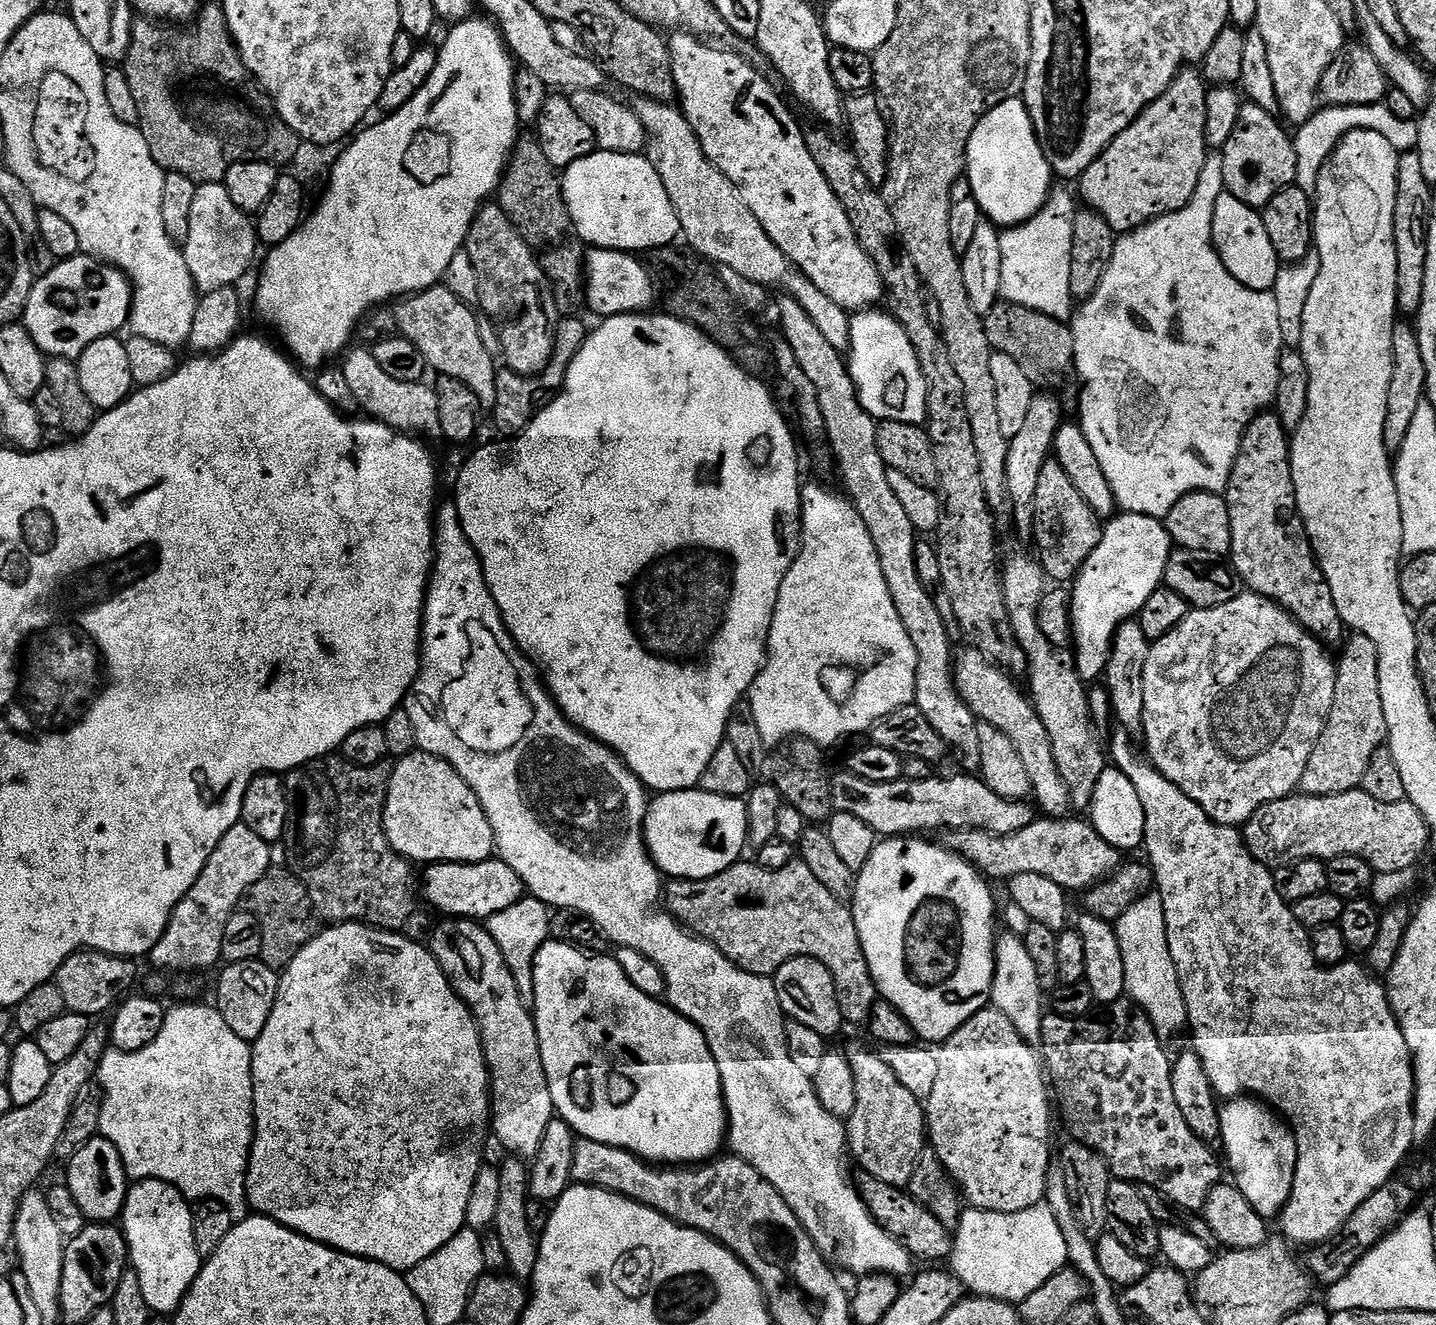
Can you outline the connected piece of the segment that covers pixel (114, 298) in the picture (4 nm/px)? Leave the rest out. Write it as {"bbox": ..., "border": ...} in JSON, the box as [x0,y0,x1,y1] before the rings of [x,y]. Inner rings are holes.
{"bbox":[22,255,132,358],"border":[[[79,255],[69,260],[61,260],[45,277],[37,279],[30,290],[28,304],[24,308],[22,323],[45,357],[67,356],[78,358],[90,342],[99,336],[115,336],[120,327],[129,323],[132,315],[132,284],[118,268],[97,260],[94,256]]]}

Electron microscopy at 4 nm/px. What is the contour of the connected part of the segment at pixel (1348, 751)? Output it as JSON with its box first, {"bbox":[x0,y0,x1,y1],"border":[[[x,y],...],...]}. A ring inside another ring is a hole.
{"bbox":[1299,634,1388,796],"border":[[[1359,634],[1349,635],[1343,648],[1336,665],[1334,706],[1330,706],[1328,725],[1300,779],[1299,791],[1305,796],[1329,796],[1359,789],[1370,758],[1388,738],[1382,694],[1378,690],[1378,650],[1374,650],[1370,638]]]}

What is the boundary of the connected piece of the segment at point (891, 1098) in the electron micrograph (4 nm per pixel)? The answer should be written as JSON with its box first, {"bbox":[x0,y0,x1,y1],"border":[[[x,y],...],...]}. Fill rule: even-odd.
{"bbox":[846,1044,928,1189],"border":[[[852,1044],[846,1048],[846,1055],[850,1062],[850,1068],[854,1070],[854,1084],[858,1086],[858,1106],[854,1106],[854,1114],[846,1121],[848,1130],[849,1151],[867,1175],[878,1178],[880,1182],[887,1182],[890,1186],[898,1186],[905,1189],[921,1157],[925,1155],[928,1142],[926,1133],[926,1108],[886,1066],[883,1055],[879,1051],[871,1052],[860,1044]]]}

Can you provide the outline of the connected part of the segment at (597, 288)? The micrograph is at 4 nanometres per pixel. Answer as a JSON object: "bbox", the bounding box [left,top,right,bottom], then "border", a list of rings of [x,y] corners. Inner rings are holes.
{"bbox":[584,247,658,317],"border":[[[589,247],[584,261],[584,298],[587,311],[597,312],[597,317],[627,316],[629,314],[644,314],[649,311],[652,303],[657,303],[658,289],[652,279],[651,271],[643,259],[626,252],[615,252],[613,248]]]}

